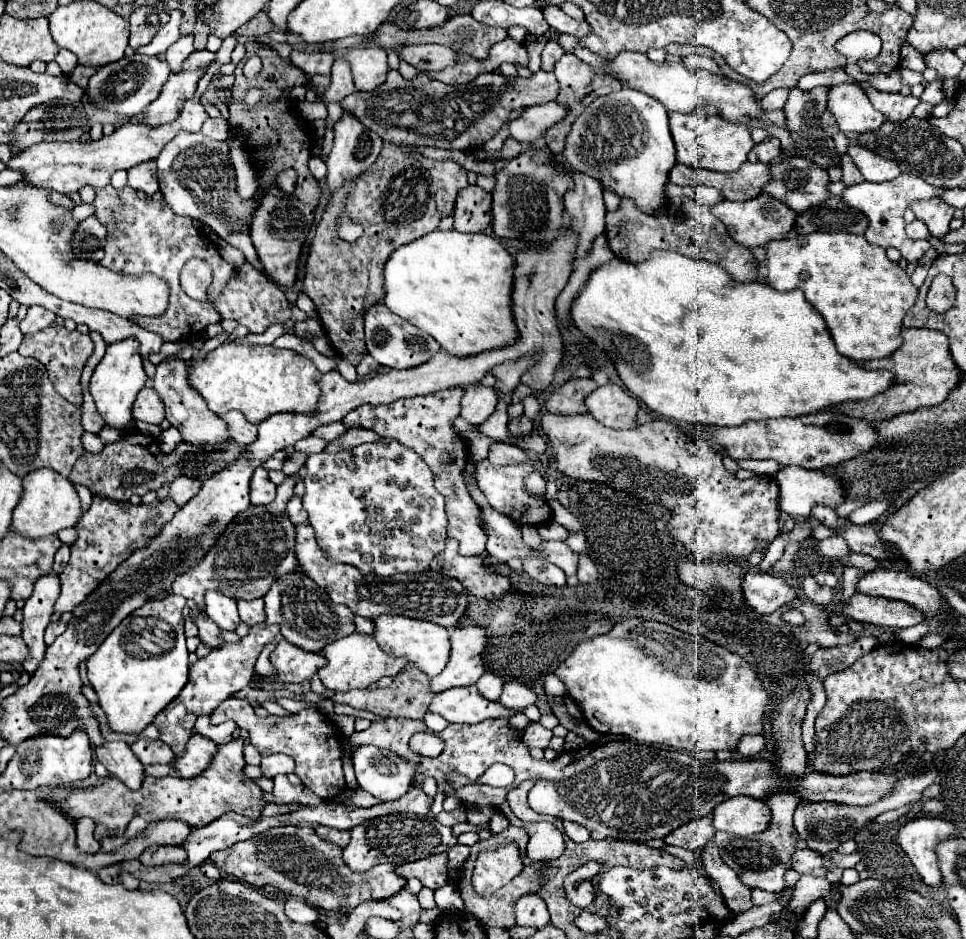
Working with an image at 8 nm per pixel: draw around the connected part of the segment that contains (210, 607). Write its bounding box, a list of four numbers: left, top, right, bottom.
[204,590,240,630]

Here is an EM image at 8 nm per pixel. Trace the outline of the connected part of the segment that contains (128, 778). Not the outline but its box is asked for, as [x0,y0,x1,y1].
[94,742,144,790]

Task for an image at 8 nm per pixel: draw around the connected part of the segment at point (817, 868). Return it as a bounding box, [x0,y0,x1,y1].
[790,848,828,878]

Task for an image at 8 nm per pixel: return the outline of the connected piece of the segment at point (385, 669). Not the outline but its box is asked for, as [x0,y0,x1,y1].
[318,632,408,692]

